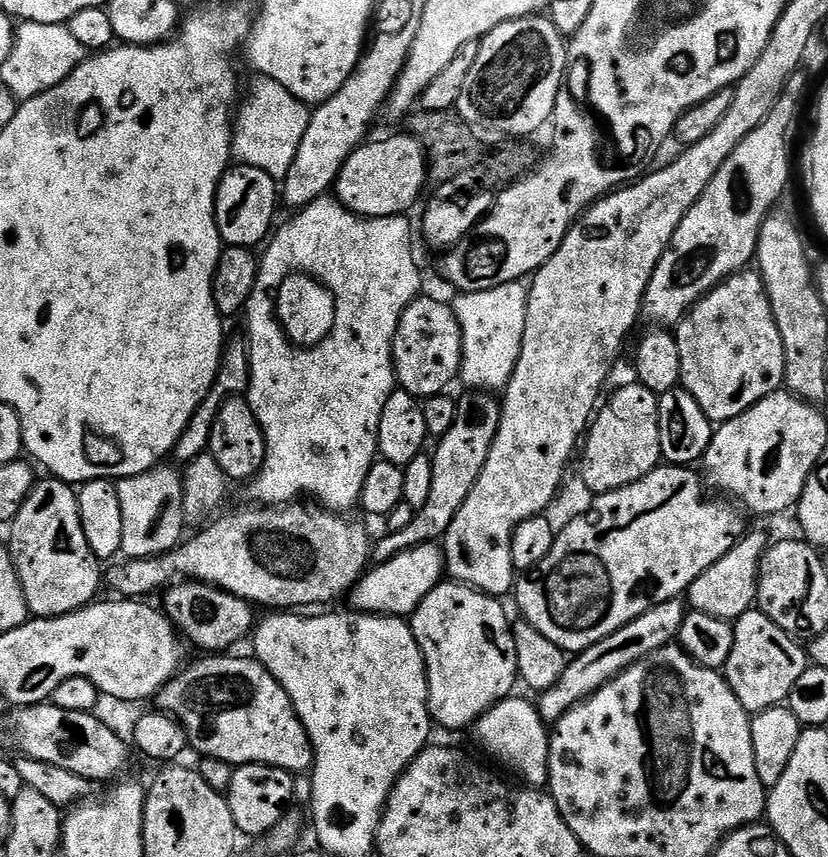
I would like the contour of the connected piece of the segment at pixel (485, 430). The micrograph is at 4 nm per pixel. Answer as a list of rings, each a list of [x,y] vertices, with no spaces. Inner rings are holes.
[[[473,391],[468,396],[460,396],[456,401],[456,417],[450,430],[446,430],[444,436],[435,441],[436,452],[431,453],[432,458],[432,477],[430,478],[430,498],[426,498],[426,506],[415,509],[412,513],[412,521],[405,526],[403,530],[397,532],[388,532],[379,541],[378,539],[372,545],[372,554],[370,557],[373,565],[386,562],[414,546],[422,546],[429,542],[443,541],[446,530],[450,530],[450,522],[454,522],[454,514],[466,502],[470,490],[474,490],[474,482],[478,482],[478,474],[482,474],[482,466],[486,466],[486,458],[490,454],[490,446],[496,437],[496,431],[500,425],[500,405],[501,401],[495,395],[486,392]]]

